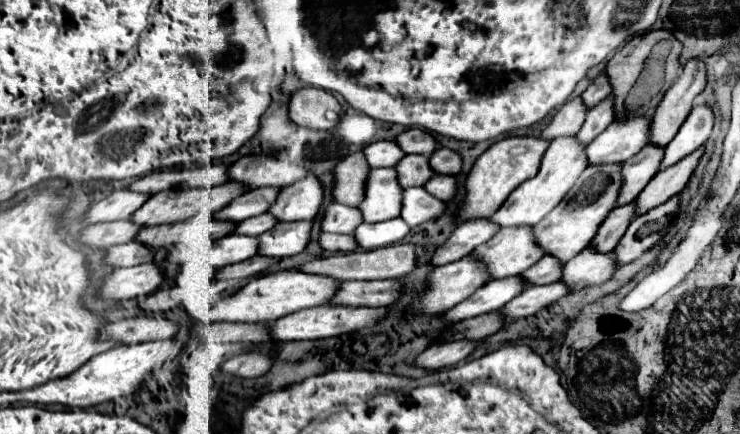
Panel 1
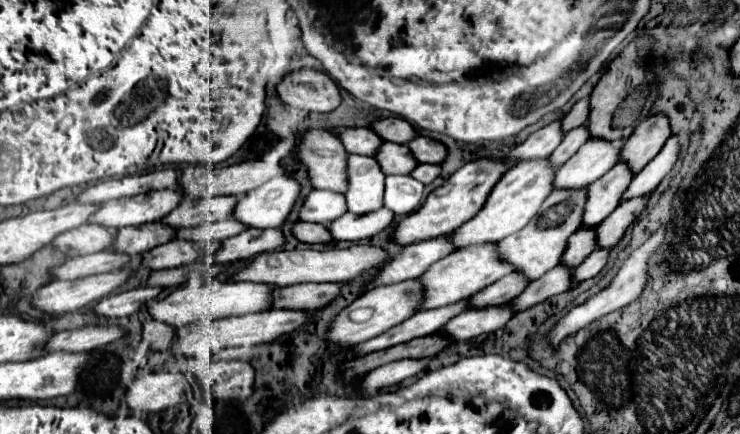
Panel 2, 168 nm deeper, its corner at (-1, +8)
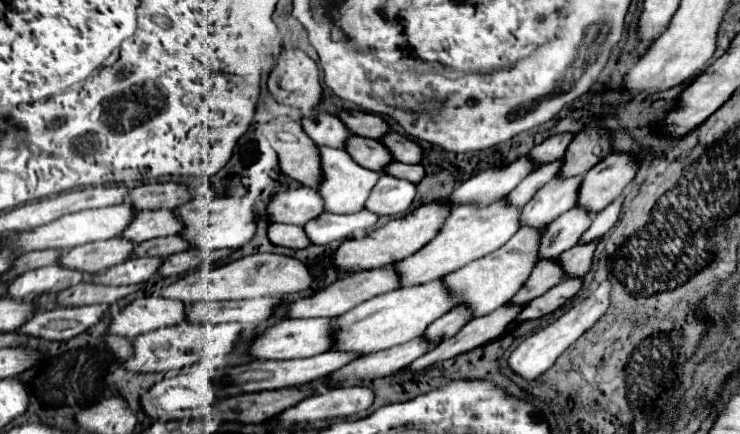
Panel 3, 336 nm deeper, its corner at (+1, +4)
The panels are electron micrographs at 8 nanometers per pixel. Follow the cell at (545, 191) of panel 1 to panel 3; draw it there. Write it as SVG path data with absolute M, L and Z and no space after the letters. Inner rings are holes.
M498 198L486 206L478 204L460 204L452 208L450 218L438 232L438 236L428 242L422 250L412 254L410 258L396 264L396 270L400 274L400 286L414 286L422 282L430 282L436 278L442 278L468 262L482 258L490 254L492 250L498 250L502 244L506 244L518 230L520 230L520 216L522 208L510 206L510 202L504 198Z

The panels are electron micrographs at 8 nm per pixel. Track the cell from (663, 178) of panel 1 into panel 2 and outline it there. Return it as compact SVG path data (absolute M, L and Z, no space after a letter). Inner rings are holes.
M648 196L634 198L618 206L600 226L596 226L596 248L612 248L624 234L624 230L642 214Z

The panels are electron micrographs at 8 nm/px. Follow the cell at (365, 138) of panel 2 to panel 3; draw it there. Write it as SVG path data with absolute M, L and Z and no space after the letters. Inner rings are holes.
M318 112L314 116L302 118L302 128L318 146L330 146L338 150L344 150L348 138L352 136L344 122L328 112Z

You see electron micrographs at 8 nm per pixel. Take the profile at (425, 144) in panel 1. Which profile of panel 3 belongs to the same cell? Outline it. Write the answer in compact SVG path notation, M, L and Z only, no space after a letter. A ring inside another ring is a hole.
M340 112L340 120L346 124L346 128L358 136L372 138L372 140L382 140L390 132L390 126L386 120L378 114L368 114L368 112Z

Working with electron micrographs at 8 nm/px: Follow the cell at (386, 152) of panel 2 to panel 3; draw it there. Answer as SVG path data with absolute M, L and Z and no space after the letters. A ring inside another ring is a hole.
M350 136L350 142L346 144L346 152L364 168L382 172L394 158L390 150L380 140L370 140L362 136Z

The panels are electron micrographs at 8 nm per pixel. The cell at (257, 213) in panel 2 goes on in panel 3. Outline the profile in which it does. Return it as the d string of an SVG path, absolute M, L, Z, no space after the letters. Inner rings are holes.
M194 198L192 202L180 206L176 210L178 218L184 224L182 238L186 238L192 246L202 250L216 250L216 248L240 248L248 244L256 230L258 230L258 214L256 214L256 200L252 198L216 198L216 200L204 200Z

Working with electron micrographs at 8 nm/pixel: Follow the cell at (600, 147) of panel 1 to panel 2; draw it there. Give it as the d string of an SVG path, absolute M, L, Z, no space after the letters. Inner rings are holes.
M588 140L560 170L556 170L554 190L582 190L602 178L618 162L622 142Z

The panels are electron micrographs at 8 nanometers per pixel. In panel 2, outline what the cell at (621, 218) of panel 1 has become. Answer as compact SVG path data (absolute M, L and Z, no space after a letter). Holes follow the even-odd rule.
M592 228L572 234L572 238L568 238L568 246L564 248L560 264L564 264L566 268L576 268L596 248L594 238L596 238L596 234Z

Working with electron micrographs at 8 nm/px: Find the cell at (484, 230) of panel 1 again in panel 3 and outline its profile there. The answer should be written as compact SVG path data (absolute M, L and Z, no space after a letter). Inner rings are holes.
M384 266L384 268L372 268L372 270L358 270L354 274L350 274L348 278L340 278L336 280L332 286L316 292L314 296L310 298L304 298L304 300L298 300L298 302L292 302L290 304L290 318L318 318L318 316L326 316L326 318L336 318L340 314L346 314L348 310L352 310L354 306L374 298L374 296L380 296L384 292L390 292L390 290L396 290L400 286L400 280L398 280L398 272L394 266Z

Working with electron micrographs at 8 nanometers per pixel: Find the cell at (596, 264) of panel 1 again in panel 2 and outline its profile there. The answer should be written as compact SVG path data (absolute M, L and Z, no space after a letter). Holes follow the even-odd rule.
M562 266L552 268L542 278L530 282L522 294L512 298L510 310L516 314L516 312L528 310L528 308L544 302L550 296L556 296L556 294L570 290L570 276L572 276L572 268L562 268Z

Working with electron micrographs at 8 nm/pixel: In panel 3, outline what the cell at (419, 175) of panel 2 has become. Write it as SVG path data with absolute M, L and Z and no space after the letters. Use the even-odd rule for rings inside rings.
M392 162L390 166L386 166L386 170L384 170L386 174L392 174L392 176L396 176L396 178L404 178L404 180L410 180L412 184L418 184L424 176L426 176L426 172L424 172L424 166L420 166L420 164L402 164L402 162Z

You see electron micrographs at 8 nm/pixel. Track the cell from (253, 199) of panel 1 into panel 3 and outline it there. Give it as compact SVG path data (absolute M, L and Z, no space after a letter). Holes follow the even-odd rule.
M142 210L134 222L122 232L122 236L144 242L160 236L174 236L184 230L180 218L176 218L174 210Z

